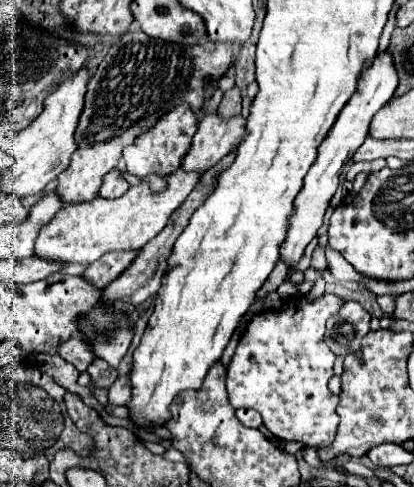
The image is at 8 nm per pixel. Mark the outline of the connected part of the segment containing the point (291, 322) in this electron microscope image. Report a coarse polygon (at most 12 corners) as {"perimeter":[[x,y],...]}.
{"perimeter":[[286,299],[228,365],[234,409],[284,441],[334,441],[326,321],[344,299]]}

